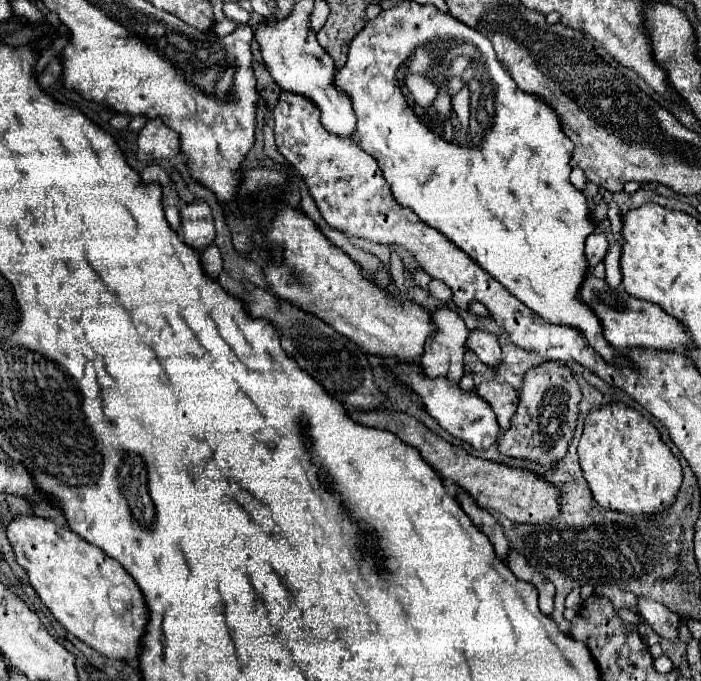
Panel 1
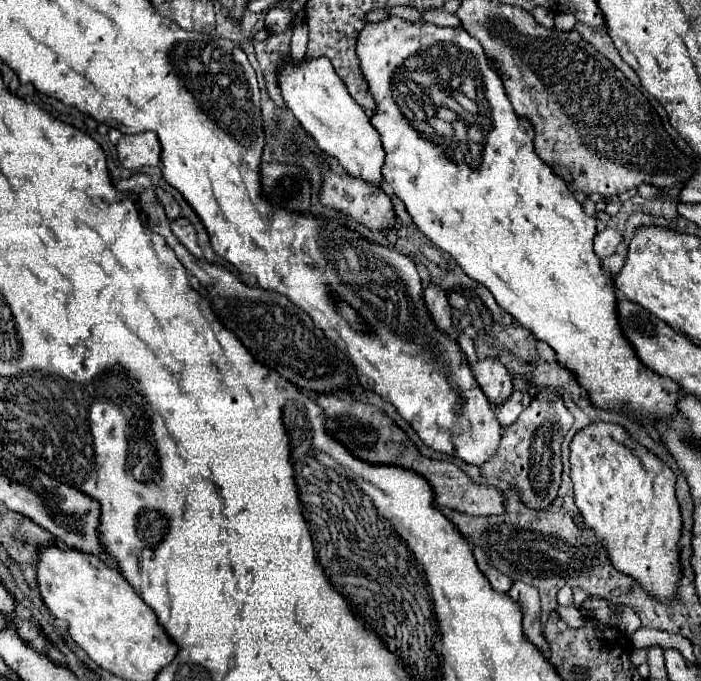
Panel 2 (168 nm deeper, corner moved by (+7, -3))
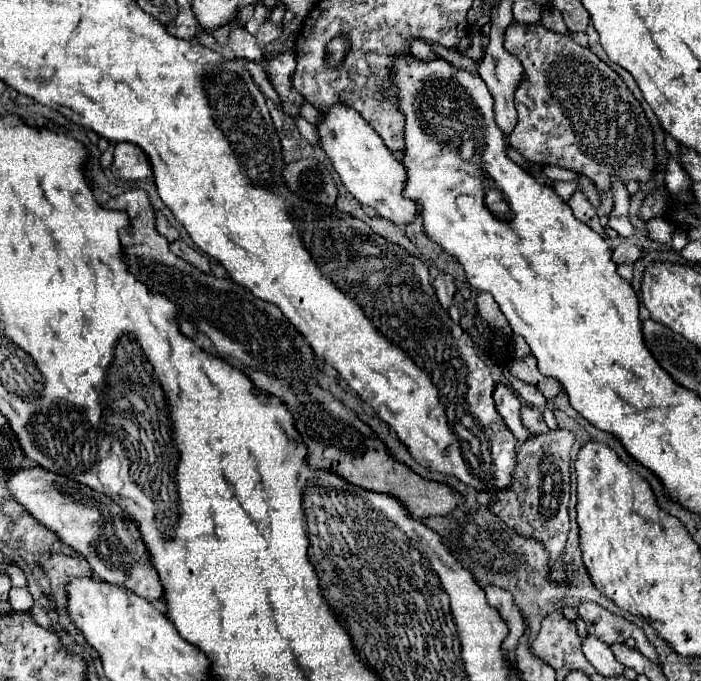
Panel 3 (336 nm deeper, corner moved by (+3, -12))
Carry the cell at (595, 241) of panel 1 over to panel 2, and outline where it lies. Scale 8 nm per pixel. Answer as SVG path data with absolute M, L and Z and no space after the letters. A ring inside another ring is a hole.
M604 229L594 237L594 253L604 259L616 251L616 245L622 241L620 231L616 229Z

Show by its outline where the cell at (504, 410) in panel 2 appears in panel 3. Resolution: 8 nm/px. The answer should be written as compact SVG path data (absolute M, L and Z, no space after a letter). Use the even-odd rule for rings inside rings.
M524 406L522 408L522 424L526 424L526 428L532 434L546 434L548 432L548 426L542 418L542 412L534 406Z

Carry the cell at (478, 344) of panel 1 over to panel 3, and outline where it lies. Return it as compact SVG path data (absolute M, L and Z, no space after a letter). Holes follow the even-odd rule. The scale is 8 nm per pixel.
M496 386L494 390L494 402L496 402L496 408L500 412L500 416L504 418L506 426L512 430L512 434L518 438L518 442L526 442L532 434L522 426L522 420L520 420L520 400L518 396L508 390L506 386Z

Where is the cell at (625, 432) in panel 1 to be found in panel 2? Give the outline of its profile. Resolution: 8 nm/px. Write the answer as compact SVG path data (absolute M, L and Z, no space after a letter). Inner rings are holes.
M590 423L578 431L570 443L570 465L572 465L572 483L574 483L574 501L584 515L586 525L596 531L596 537L608 547L610 559L618 571L640 579L654 597L666 601L676 591L676 581L680 575L678 563L678 539L682 529L680 507L676 501L676 475L674 471L658 459L652 451L640 445L630 433L616 423Z

